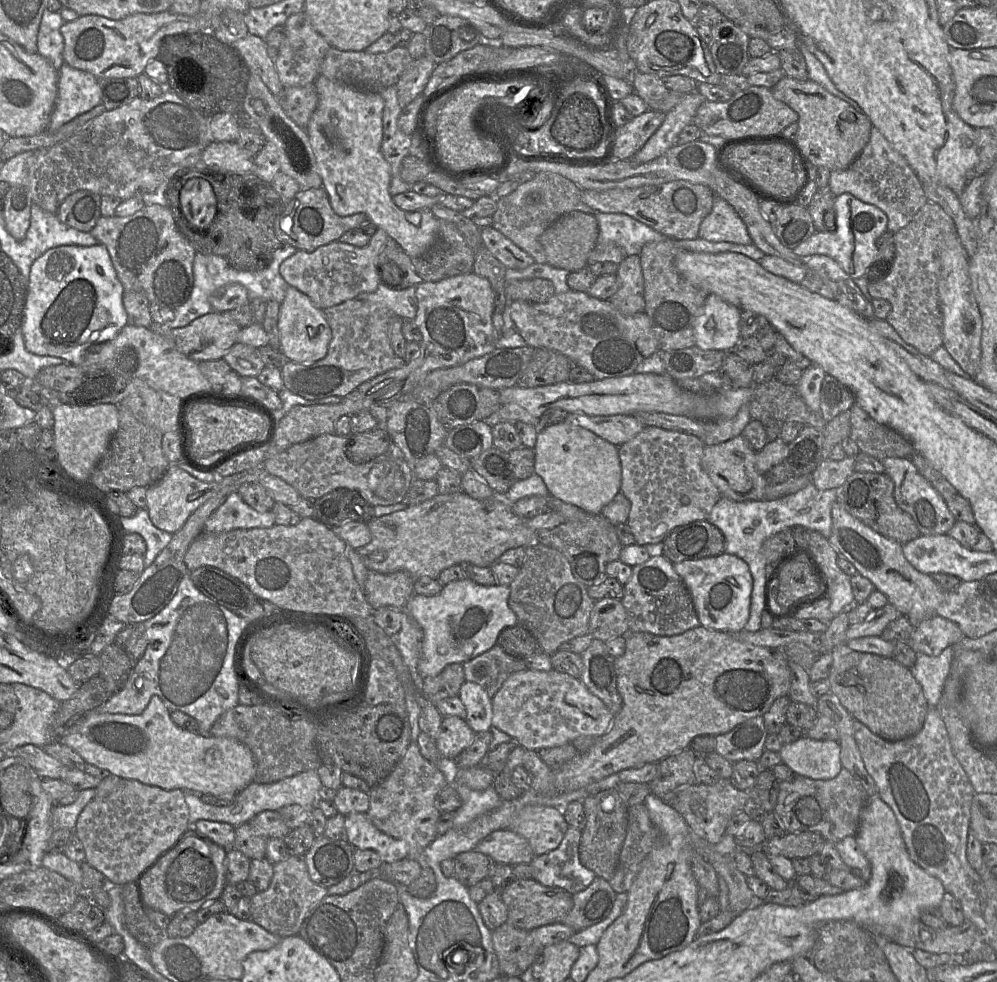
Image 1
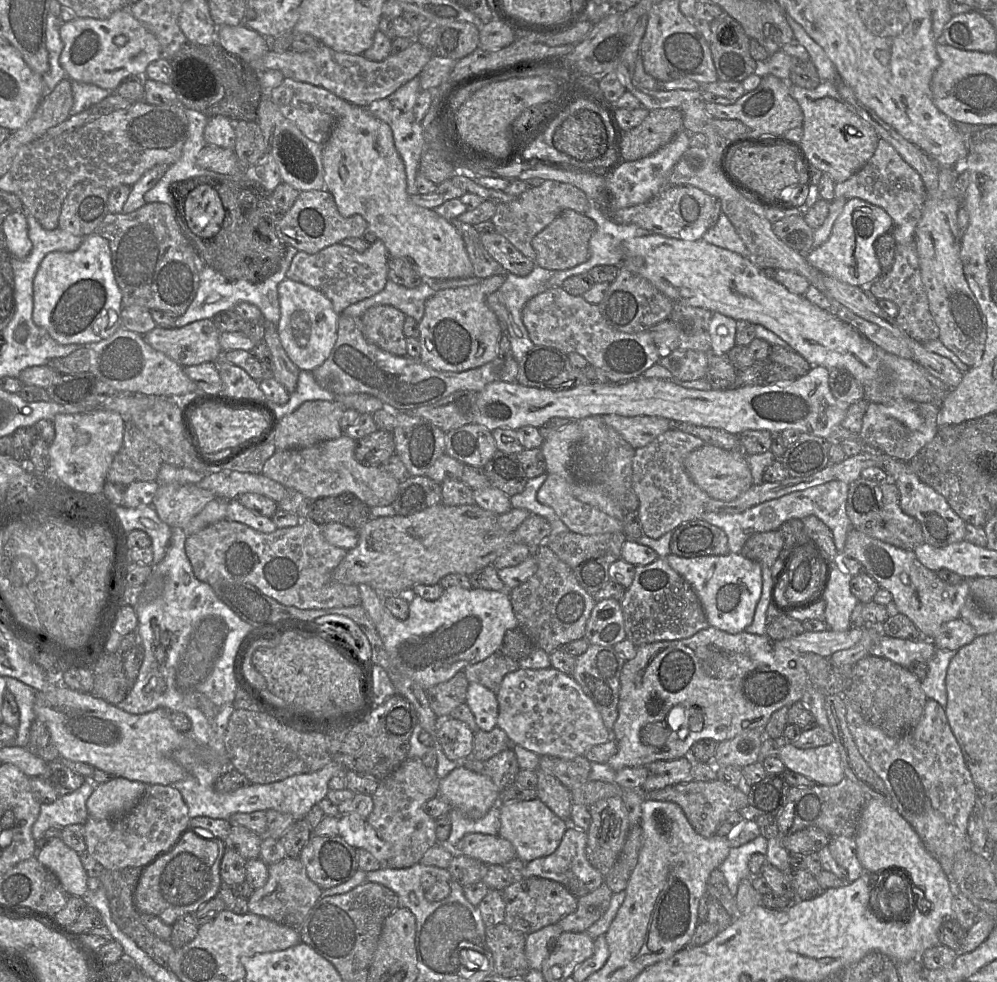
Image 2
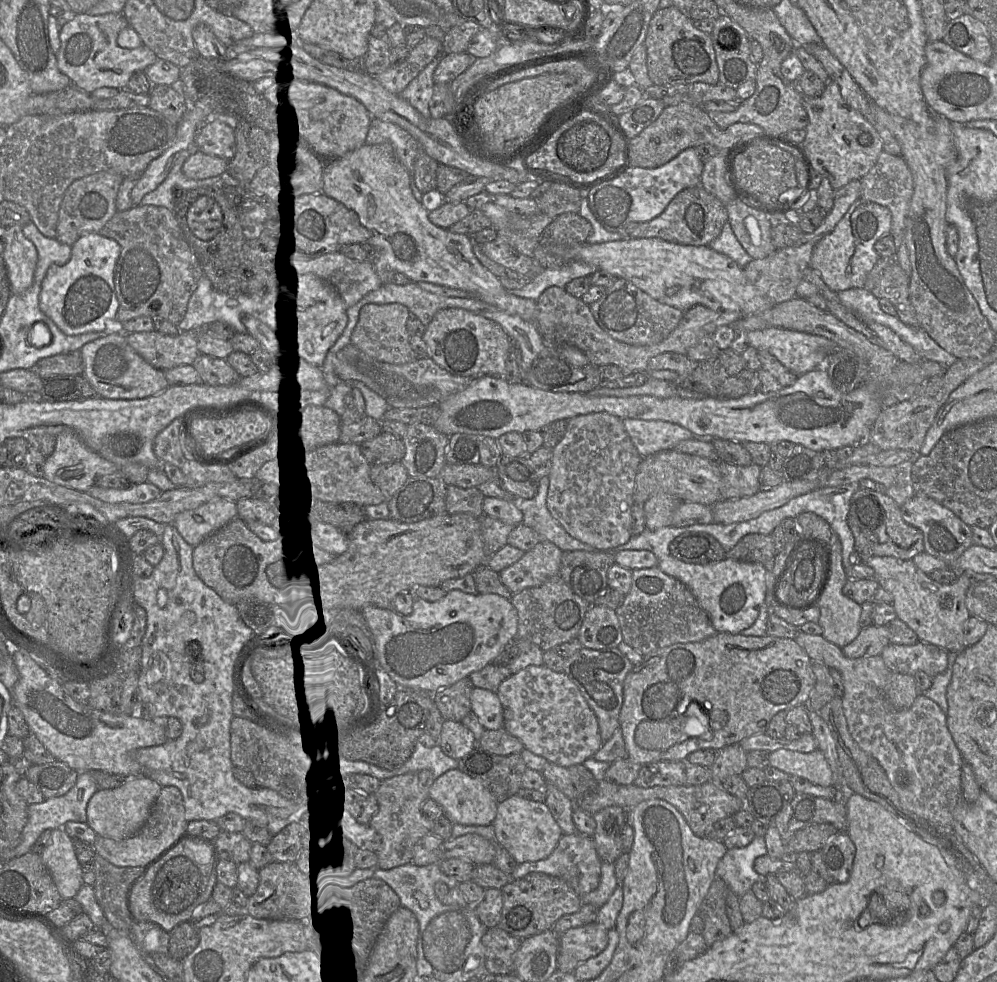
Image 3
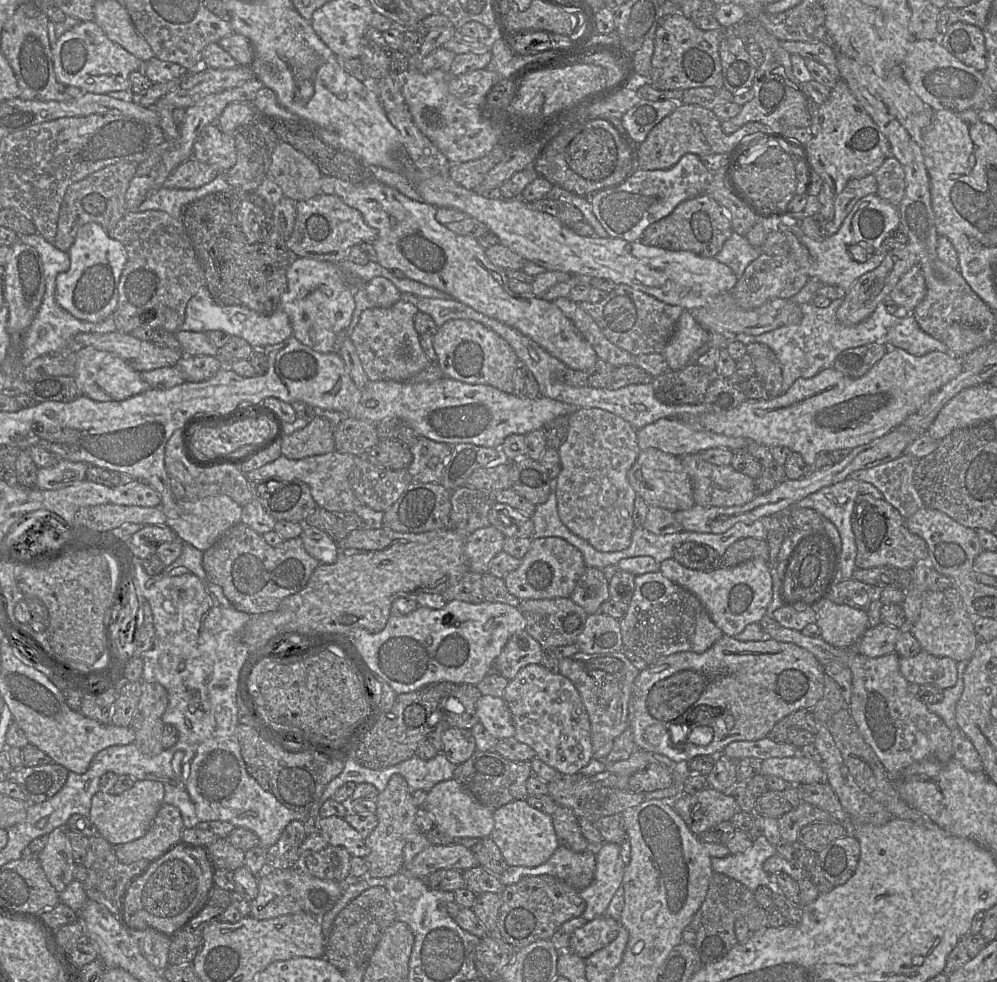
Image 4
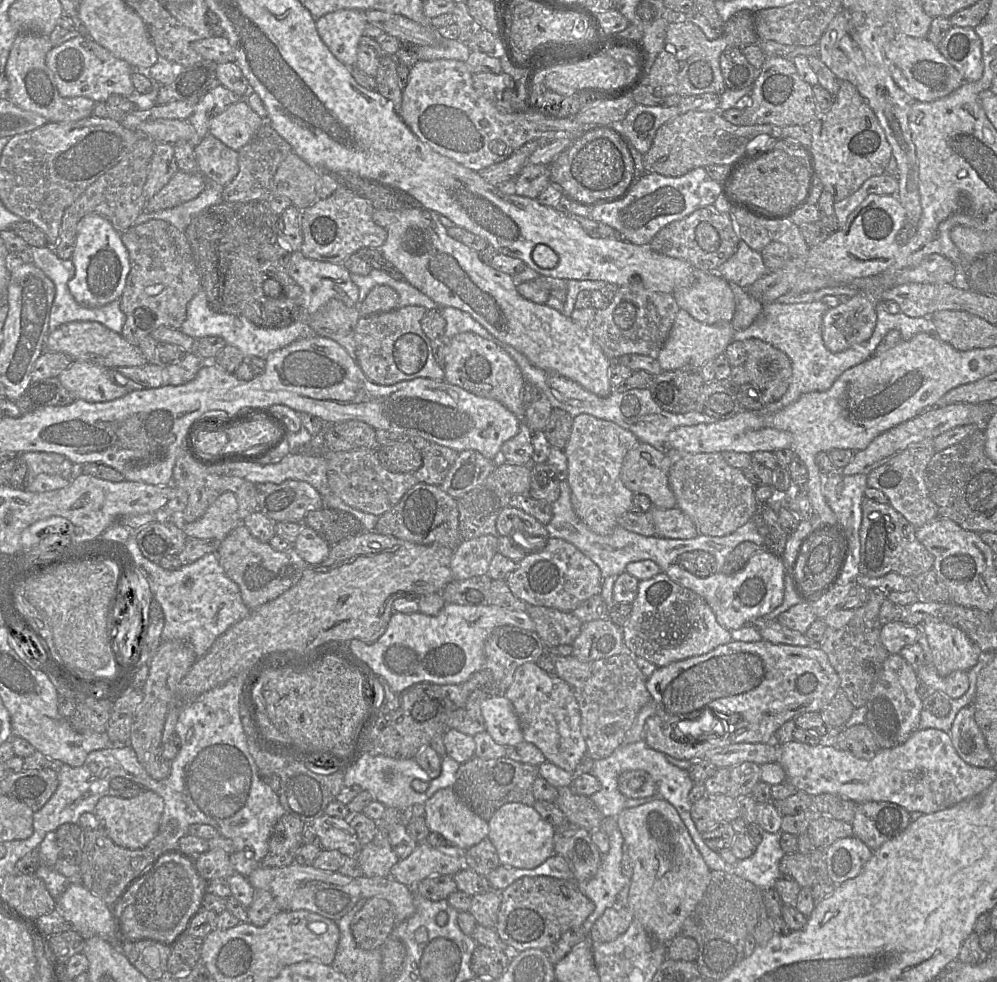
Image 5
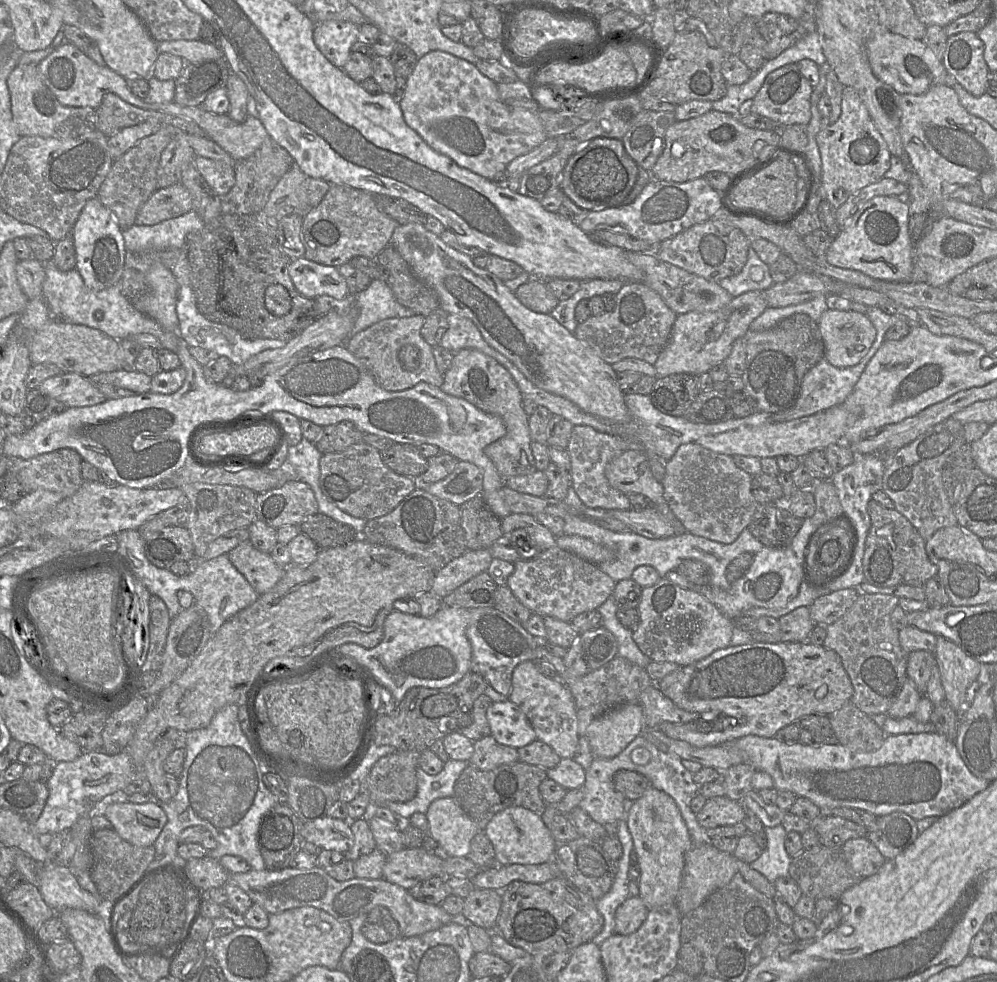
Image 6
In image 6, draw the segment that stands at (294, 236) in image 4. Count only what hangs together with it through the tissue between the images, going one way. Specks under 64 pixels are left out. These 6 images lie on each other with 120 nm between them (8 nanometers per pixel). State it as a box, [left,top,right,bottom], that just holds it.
[302,184,399,267]

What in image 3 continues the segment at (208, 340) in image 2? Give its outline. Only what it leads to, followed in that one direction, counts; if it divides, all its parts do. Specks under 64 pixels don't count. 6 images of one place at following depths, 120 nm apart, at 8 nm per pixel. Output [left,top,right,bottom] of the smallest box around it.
[126,330,200,370]

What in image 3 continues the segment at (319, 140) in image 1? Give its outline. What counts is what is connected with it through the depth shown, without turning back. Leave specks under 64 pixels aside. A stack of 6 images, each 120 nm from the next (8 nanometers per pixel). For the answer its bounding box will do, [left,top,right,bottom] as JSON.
[323,143,536,323]

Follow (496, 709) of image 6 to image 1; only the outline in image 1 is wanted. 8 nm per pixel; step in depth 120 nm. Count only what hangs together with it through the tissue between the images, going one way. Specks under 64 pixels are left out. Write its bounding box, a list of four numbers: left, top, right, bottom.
[458,681,492,732]

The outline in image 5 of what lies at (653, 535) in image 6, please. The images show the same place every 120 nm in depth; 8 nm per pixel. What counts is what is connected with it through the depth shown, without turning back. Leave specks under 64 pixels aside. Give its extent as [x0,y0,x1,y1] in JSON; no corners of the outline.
[651,506,699,539]

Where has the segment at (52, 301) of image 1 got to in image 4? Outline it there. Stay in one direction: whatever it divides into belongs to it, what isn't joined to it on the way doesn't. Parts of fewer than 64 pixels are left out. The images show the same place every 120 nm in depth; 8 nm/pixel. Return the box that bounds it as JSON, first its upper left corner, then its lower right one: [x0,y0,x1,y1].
[56,223,127,323]

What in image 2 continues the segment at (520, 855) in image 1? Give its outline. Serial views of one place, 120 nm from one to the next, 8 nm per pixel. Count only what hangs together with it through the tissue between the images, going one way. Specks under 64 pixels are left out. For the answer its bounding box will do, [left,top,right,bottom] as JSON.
[451,833,517,865]

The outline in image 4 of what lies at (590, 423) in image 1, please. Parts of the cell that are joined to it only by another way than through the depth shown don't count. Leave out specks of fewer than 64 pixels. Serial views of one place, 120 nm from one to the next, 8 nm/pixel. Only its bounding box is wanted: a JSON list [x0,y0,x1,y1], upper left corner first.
[637,418,750,457]

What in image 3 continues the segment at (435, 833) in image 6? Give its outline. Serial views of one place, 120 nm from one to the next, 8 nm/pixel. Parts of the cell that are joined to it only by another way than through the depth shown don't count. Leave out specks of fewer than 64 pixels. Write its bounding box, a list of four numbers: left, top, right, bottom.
[428,768,498,826]

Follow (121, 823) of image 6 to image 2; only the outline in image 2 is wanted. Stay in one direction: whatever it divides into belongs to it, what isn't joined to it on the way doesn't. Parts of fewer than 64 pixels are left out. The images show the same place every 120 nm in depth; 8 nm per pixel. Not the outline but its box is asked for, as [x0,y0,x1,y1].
[87,777,147,820]

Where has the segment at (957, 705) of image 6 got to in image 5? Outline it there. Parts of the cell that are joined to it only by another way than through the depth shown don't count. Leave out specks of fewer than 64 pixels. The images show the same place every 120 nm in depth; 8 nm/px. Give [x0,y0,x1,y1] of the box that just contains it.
[922,622,981,676]

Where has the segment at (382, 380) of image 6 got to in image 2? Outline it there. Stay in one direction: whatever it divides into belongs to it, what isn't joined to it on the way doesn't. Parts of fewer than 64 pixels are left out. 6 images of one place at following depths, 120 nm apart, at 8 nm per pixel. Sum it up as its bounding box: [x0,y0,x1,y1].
[361,305,407,356]

